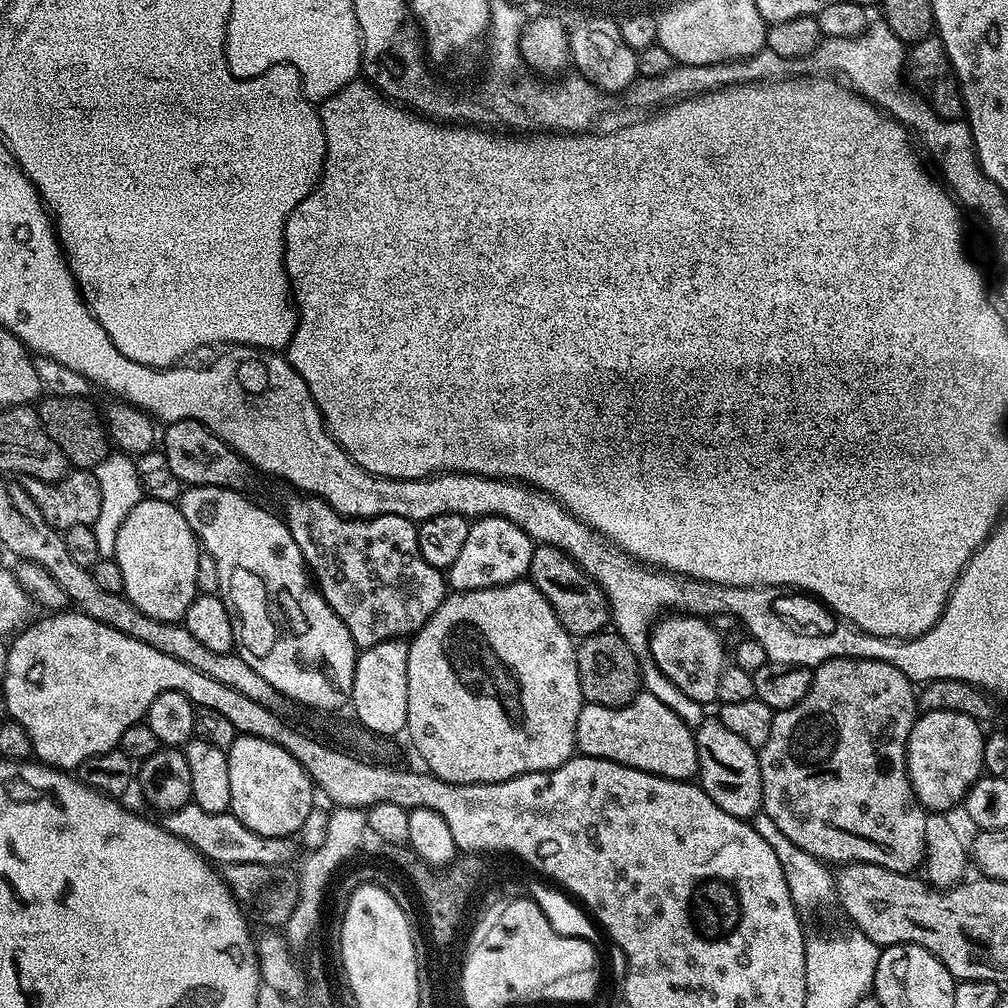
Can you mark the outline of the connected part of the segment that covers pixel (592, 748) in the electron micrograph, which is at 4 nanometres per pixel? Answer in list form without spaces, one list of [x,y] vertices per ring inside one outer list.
[[[641,691],[640,695],[621,708],[585,703],[576,723],[576,746],[583,755],[618,762],[627,768],[637,768],[655,776],[664,776],[667,780],[691,781],[700,771],[695,731],[689,728],[686,722],[682,722],[682,718],[678,718],[678,714],[674,714],[674,710],[666,706],[666,702],[658,702],[658,698],[645,691]]]

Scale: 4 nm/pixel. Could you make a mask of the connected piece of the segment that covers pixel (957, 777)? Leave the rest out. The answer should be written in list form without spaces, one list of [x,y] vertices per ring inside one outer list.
[[[934,710],[917,715],[910,730],[906,766],[918,802],[929,813],[947,813],[961,803],[984,772],[985,729],[966,714]]]

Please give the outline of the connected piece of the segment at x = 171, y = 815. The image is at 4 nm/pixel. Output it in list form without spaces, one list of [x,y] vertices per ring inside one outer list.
[[[190,803],[178,810],[167,813],[162,820],[167,832],[182,838],[194,850],[202,853],[205,860],[216,866],[226,864],[271,864],[273,866],[283,865],[283,860],[292,856],[293,841],[287,836],[263,836],[254,830],[250,830],[231,811],[210,814],[202,810],[202,806]]]

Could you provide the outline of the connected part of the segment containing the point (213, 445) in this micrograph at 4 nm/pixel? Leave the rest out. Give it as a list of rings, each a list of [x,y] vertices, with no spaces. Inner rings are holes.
[[[174,420],[162,432],[164,460],[167,471],[177,476],[184,486],[218,486],[219,488],[243,489],[248,480],[250,465],[222,438],[218,438],[206,426],[196,420]]]

